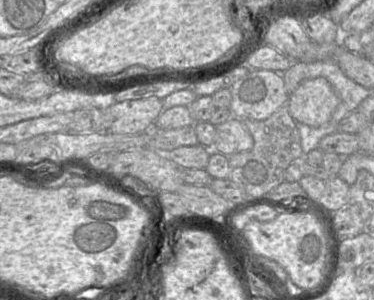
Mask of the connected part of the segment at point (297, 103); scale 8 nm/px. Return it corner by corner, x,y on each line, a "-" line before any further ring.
323,77
302,81
287,102
292,118
310,127
329,122
339,103
333,86

